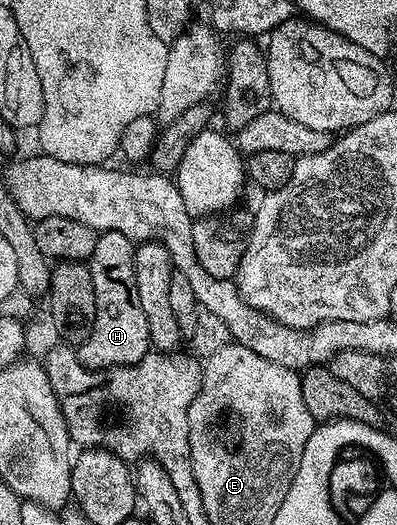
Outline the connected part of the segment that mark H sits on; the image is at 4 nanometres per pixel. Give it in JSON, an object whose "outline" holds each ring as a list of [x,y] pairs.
{"outline":[[[103,231],[99,233],[97,247],[93,247],[89,264],[97,315],[93,319],[93,331],[77,349],[80,363],[90,369],[125,367],[145,359],[145,355],[152,352],[149,322],[145,319],[141,298],[137,296],[135,246],[136,242],[117,231]]]}

